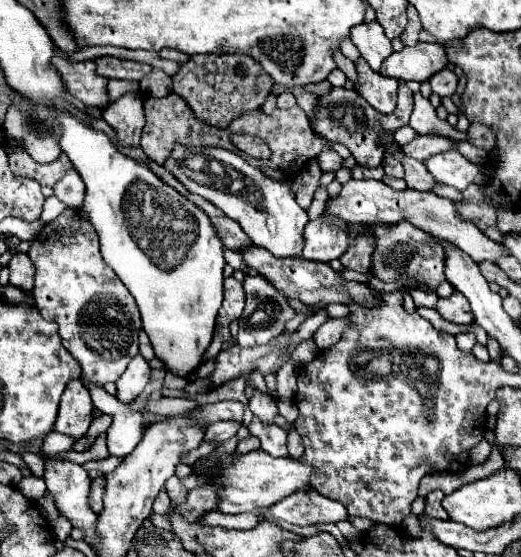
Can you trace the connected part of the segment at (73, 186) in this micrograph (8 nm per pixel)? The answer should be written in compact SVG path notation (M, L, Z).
M69 169L69 171L63 175L63 179L57 181L57 185L55 185L55 195L57 195L63 203L67 203L69 207L73 207L73 209L77 209L77 207L81 205L83 193L85 193L85 185L83 185L83 181L81 181L81 177L77 175L75 169Z

